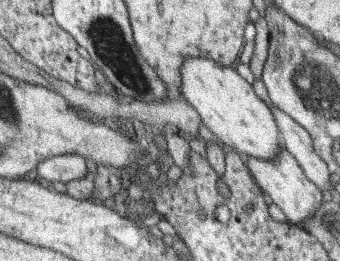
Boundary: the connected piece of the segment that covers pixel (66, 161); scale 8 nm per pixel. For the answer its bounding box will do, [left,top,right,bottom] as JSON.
[37,154,86,182]

